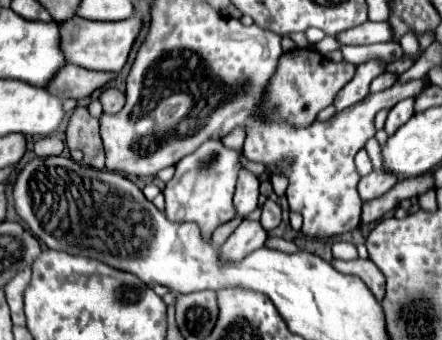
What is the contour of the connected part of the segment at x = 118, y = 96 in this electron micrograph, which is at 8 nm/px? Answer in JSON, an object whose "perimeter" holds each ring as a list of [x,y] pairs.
{"perimeter":[[[108,87],[100,93],[100,103],[106,113],[118,113],[124,105],[124,93],[120,93],[116,87]]]}

